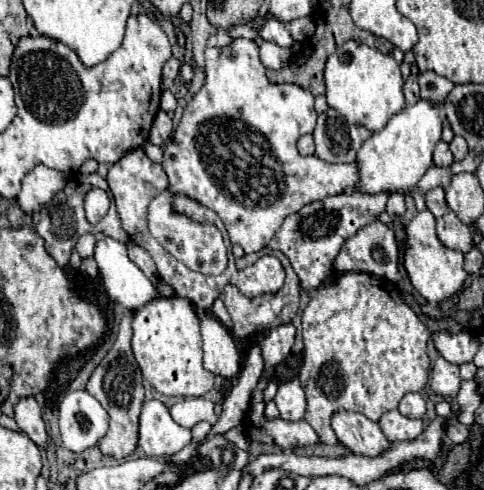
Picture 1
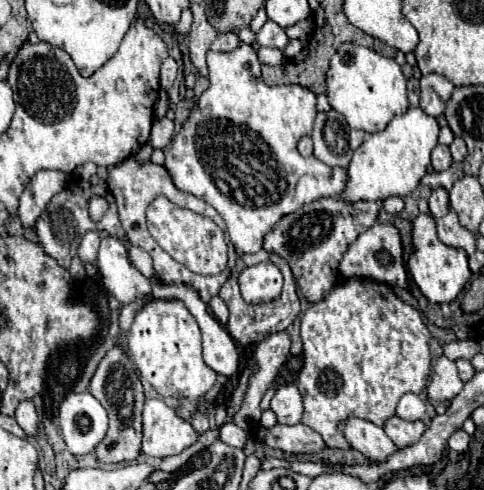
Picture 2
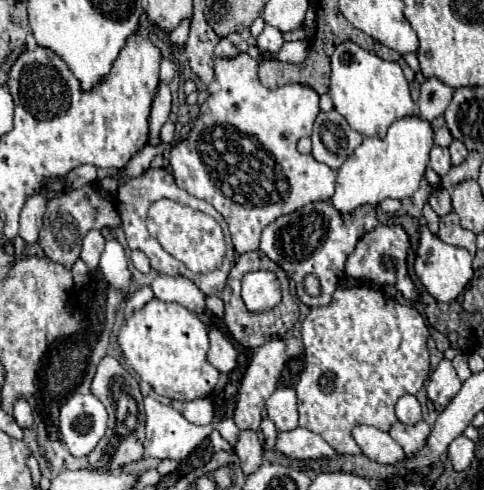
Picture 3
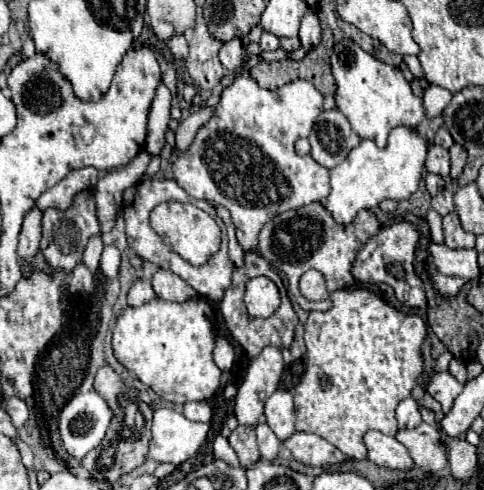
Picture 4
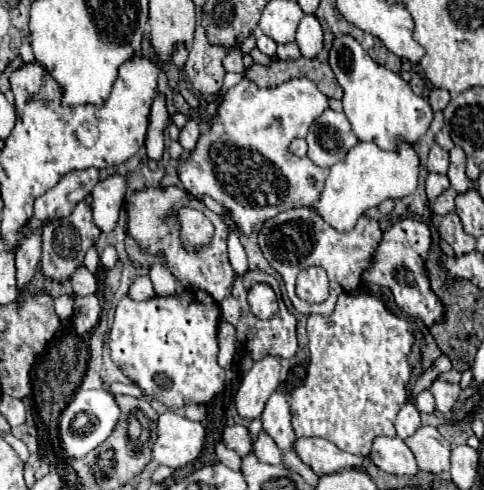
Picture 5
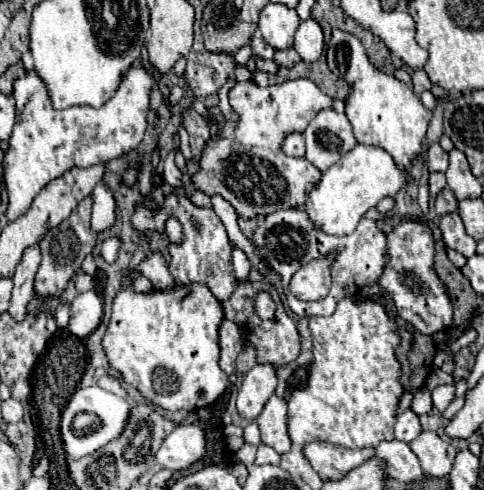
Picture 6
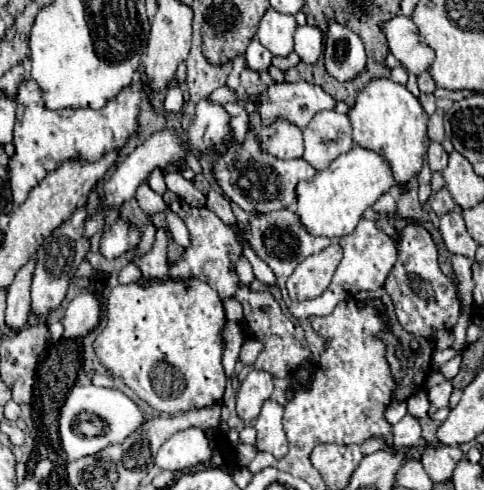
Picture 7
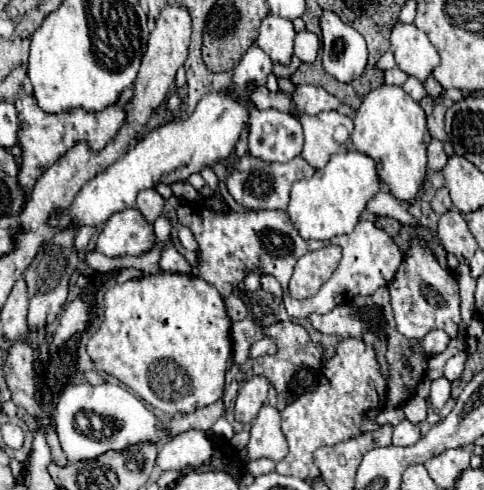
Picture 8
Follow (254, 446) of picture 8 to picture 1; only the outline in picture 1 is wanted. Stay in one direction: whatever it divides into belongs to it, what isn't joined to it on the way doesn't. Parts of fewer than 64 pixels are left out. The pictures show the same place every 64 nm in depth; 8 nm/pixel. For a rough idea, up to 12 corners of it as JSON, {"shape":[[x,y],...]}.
{"shape":[[300,380],[282,382],[276,392],[280,418],[302,420],[306,394]]}

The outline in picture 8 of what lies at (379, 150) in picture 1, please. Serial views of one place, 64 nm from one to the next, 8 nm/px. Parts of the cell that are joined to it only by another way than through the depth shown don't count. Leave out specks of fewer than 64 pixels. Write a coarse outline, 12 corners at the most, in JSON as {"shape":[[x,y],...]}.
{"shape":[[336,154],[292,184],[306,240],[354,230],[382,180],[374,158]]}

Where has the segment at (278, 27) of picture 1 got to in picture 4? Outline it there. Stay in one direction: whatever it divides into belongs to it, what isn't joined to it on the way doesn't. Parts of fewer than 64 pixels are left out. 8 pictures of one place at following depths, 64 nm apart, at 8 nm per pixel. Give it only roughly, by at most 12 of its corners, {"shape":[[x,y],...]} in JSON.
{"shape":[[264,30],[260,38],[262,50],[278,50],[280,38]]}

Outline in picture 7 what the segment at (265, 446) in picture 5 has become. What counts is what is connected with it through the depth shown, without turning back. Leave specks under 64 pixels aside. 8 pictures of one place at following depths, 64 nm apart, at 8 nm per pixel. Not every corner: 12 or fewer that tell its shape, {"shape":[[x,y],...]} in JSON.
{"shape":[[258,452],[250,462],[248,470],[254,474],[260,468],[276,466],[270,452]]}

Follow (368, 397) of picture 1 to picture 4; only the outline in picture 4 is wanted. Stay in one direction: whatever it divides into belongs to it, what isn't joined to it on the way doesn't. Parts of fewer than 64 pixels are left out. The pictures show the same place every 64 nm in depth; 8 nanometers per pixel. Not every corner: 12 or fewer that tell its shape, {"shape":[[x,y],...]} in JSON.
{"shape":[[364,288],[304,324],[296,430],[366,458],[424,372],[426,324]]}

